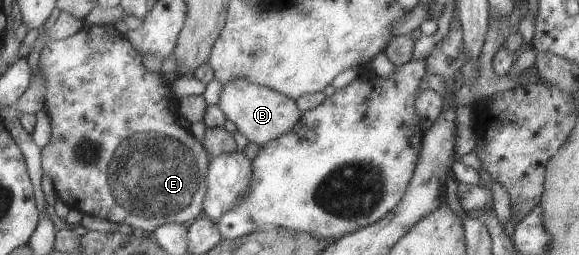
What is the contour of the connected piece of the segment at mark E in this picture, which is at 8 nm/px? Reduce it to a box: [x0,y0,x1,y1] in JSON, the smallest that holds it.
[37,25,209,236]

